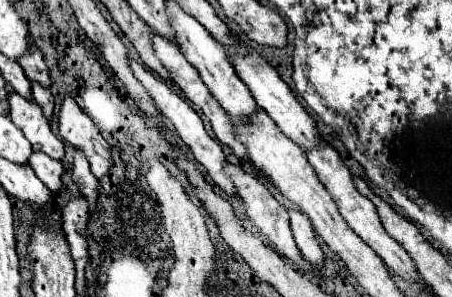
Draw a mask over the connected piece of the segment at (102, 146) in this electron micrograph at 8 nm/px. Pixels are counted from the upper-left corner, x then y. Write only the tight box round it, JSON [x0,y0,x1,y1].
[59,94,111,178]

